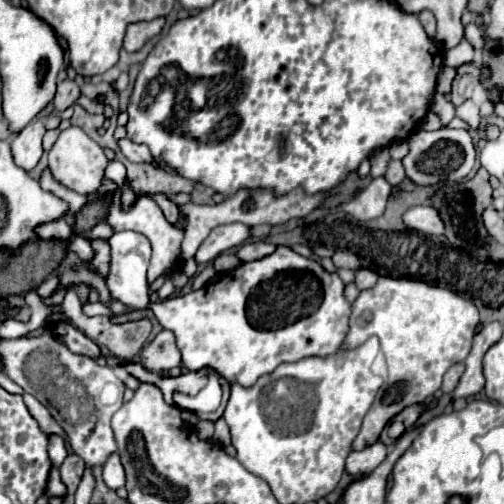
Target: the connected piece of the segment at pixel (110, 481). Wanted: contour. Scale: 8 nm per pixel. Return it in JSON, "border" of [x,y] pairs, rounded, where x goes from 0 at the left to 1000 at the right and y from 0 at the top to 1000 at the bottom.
{"border":[[[230,897],[214,905],[214,913],[210,913],[210,921],[206,921],[206,940],[202,940],[202,948],[206,948],[206,956],[210,956],[210,964],[214,964],[218,972],[234,972],[234,968],[246,964],[246,956],[250,956],[250,948],[246,948],[246,929],[242,929],[238,905],[234,905]]]}

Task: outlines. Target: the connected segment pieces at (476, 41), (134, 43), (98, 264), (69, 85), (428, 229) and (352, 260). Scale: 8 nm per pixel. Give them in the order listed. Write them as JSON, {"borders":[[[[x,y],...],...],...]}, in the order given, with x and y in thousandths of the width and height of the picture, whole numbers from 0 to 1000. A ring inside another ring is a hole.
{"borders":[[[[925,52],[925,56],[921,56],[921,75],[944,95],[944,103],[952,103],[952,91],[960,91],[956,60],[952,60],[948,52]]],[[[310,36],[302,44],[270,44],[254,52],[250,71],[246,71],[246,99],[274,103],[298,75],[317,67],[321,52],[325,52],[325,36]]],[[[187,476],[179,484],[190,496],[190,508],[183,520],[171,520],[171,528],[206,552],[214,544],[214,484],[210,476]]],[[[123,159],[111,167],[111,187],[107,187],[103,206],[107,206],[107,214],[115,214],[115,222],[123,222],[135,210],[143,210],[155,190],[159,190],[155,171],[143,159]]],[[[821,409],[798,425],[798,437],[810,452],[841,460],[841,464],[881,460],[881,444],[873,440],[873,429],[857,409]]],[[[667,500],[659,508],[659,520],[667,532],[694,532],[694,536],[710,536],[714,520],[706,512],[706,504],[690,504],[690,500]]]]}

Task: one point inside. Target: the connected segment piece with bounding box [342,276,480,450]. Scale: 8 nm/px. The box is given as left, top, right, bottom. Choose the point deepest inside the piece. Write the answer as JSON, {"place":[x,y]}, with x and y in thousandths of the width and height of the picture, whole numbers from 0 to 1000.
{"place":[839,653]}

